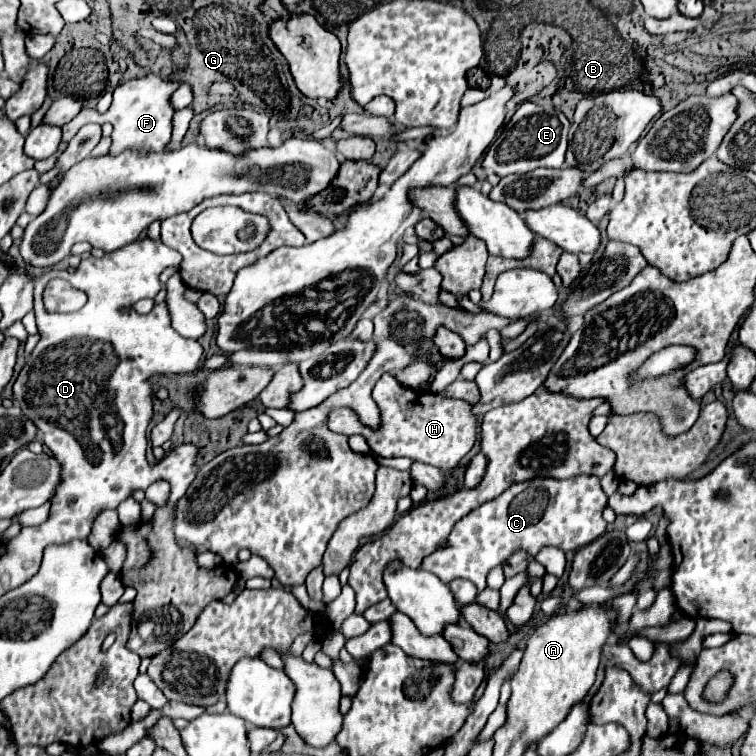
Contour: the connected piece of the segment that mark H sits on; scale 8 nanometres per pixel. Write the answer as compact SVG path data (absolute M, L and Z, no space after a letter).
M384 374L374 390L372 398L376 400L382 412L382 428L378 432L368 430L358 422L358 416L350 408L336 408L328 416L328 428L338 434L362 434L370 450L382 458L408 456L412 460L442 468L446 472L454 470L458 462L472 450L480 432L480 418L472 412L472 404L460 398L442 398L436 392L404 388L392 374Z

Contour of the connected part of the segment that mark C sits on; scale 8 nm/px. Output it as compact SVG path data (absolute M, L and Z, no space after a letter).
M578 474L566 480L530 478L530 482L516 482L494 500L484 502L458 520L448 536L448 546L432 552L422 562L422 568L438 574L438 578L446 584L454 578L466 578L478 588L478 592L482 592L486 588L488 572L494 566L504 564L518 548L530 552L532 556L542 546L556 546L568 552L602 536L606 530L606 522L602 518L606 502L608 496L600 486L600 478L588 474Z

